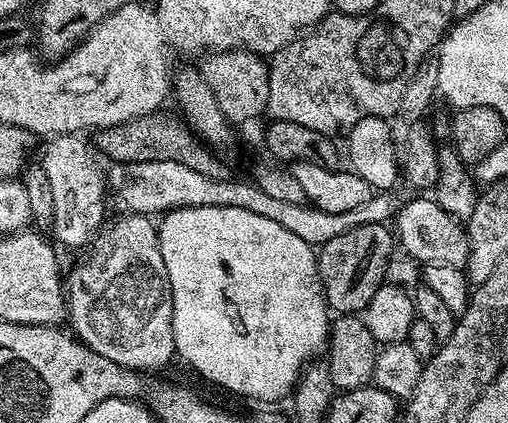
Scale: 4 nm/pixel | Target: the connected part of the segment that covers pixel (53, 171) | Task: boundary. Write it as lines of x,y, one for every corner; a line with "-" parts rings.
58,135
49,142
46,154
40,158
42,169
48,175
48,183
52,183
52,211
54,212
53,240
59,246
67,245
70,249
89,246
96,234
103,228
102,212
106,205
102,202
102,189
92,182
82,185
82,157
90,153
88,146
78,135

